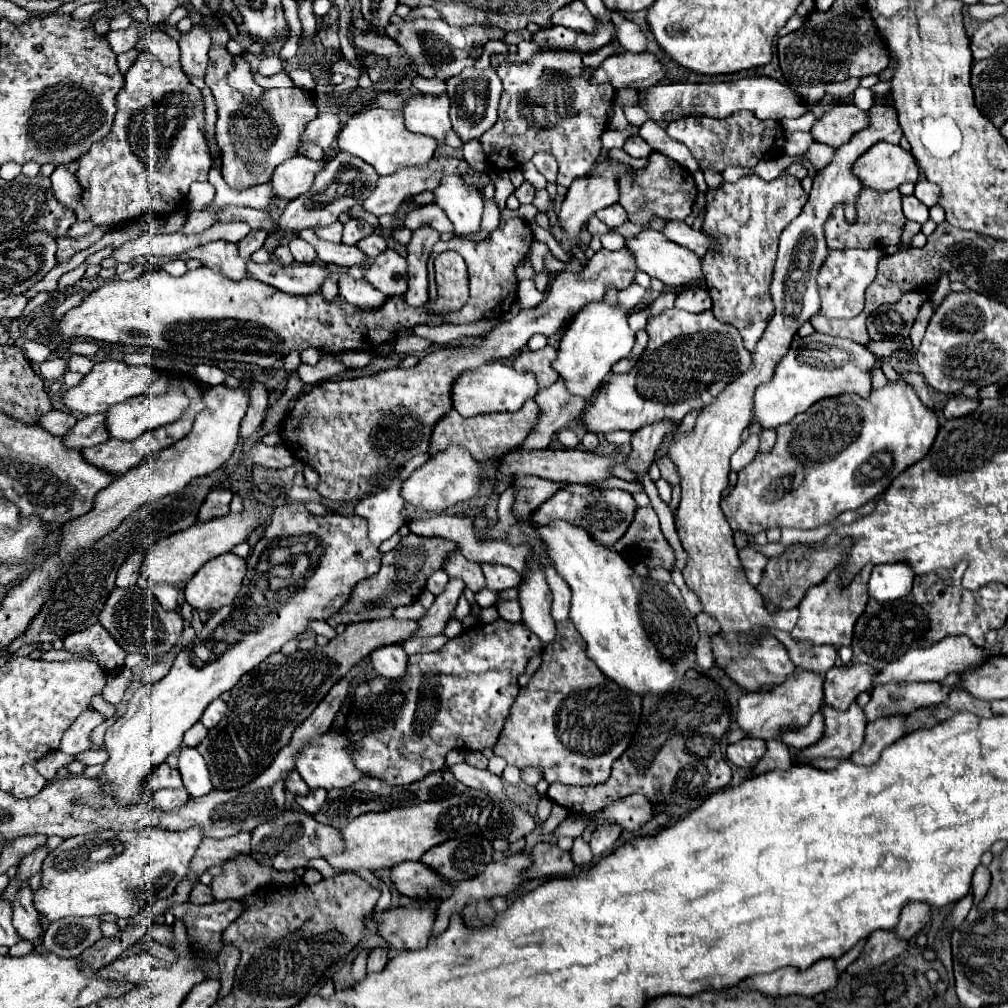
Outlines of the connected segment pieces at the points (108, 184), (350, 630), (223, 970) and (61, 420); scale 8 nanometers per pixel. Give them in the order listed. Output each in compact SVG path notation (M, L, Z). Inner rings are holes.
M140 51L136 63L126 73L124 89L116 97L116 117L108 137L100 143L94 143L88 155L82 155L76 161L76 179L82 185L84 209L90 215L90 223L94 225L92 233L86 233L78 239L72 237L58 237L58 251L56 261L66 263L78 251L94 245L102 235L118 223L128 219L136 219L146 213L156 215L170 215L180 209L186 201L190 185L194 181L208 181L208 171L212 167L212 159L204 139L204 101L198 87L192 87L188 77L184 75L180 65L162 65L158 59L152 59L148 51Z
M396 617L352 623L342 635L336 635L324 647L296 651L292 655L274 653L254 671L242 675L238 685L230 691L224 719L210 729L204 743L198 745L198 751L204 755L212 771L214 787L236 789L256 779L256 775L272 763L276 753L290 743L294 729L318 707L326 693L352 669L352 665L366 659L378 647L410 639L416 631L416 621Z
M224 945L222 951L218 953L218 967L220 967L220 983L222 983L222 989L220 989L220 997L226 997L232 989L232 983L234 983L234 969L236 969L236 963L240 959L240 953L236 953L236 947L228 947Z
M50 411L40 419L40 425L52 435L64 435L74 423L76 423L76 417L64 411Z

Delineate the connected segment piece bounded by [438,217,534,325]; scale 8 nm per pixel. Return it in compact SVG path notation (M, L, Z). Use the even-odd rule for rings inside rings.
M512 218L506 221L506 225L498 227L487 239L468 243L468 259L464 259L468 275L470 275L470 299L468 303L456 311L456 313L442 313L438 315L442 323L462 325L472 323L480 319L500 319L504 317L510 307L516 303L516 285L518 279L514 277L514 267L528 255L530 245L534 241L530 225L520 218ZM474 243L474 253L472 253Z

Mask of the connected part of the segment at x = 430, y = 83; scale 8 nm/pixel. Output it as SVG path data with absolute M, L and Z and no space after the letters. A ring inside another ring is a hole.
M416 77L416 79L412 81L412 85L414 85L420 93L426 91L428 95L442 95L442 93L446 91L446 83L440 81L440 79L420 79L420 77Z

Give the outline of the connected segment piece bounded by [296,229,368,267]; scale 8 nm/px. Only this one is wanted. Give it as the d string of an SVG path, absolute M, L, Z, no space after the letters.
M302 229L296 235L302 237L304 241L308 241L308 243L312 243L318 251L318 259L324 261L324 263L330 263L330 265L336 265L336 267L352 267L352 265L364 265L366 259L368 259L364 255L364 251L360 251L358 247L318 239L312 229Z

